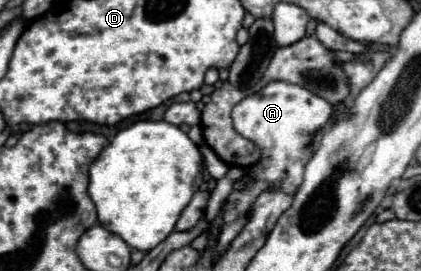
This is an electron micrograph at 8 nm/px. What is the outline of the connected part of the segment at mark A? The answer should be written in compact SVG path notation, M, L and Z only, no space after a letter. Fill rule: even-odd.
M272 81L270 85L246 97L234 107L232 111L234 129L262 149L262 161L254 165L254 169L248 169L254 175L254 183L250 183L244 191L232 191L232 195L228 197L228 205L222 213L224 225L220 231L216 255L224 253L226 247L232 243L232 239L242 231L242 225L246 223L246 213L254 203L254 199L258 197L258 193L274 185L286 189L286 193L294 193L300 187L304 167L314 153L314 149L310 147L312 133L324 127L332 113L340 117L344 115L344 111L346 111L344 105L338 105L334 109L328 101L322 101L322 97L316 97L308 89L302 89L300 85L290 85L286 81Z

